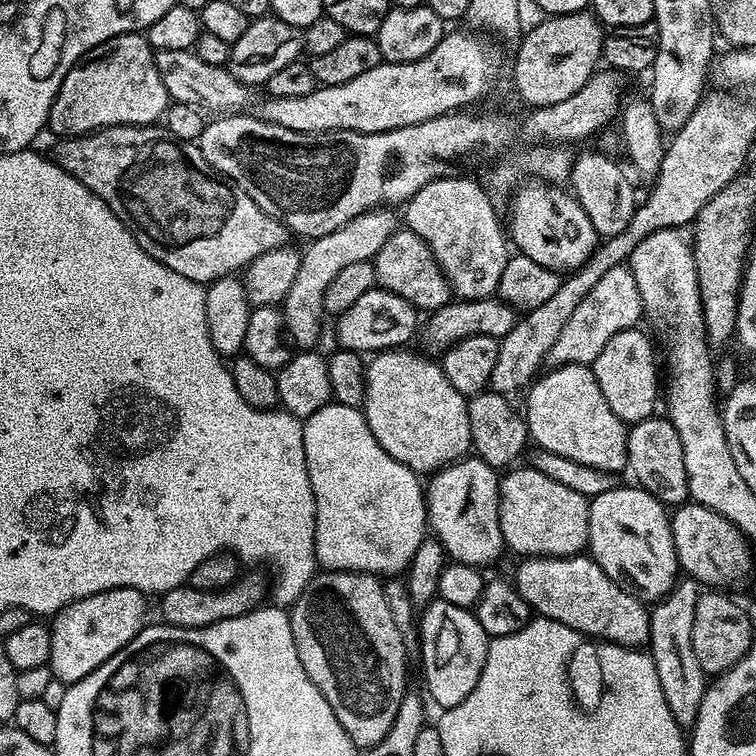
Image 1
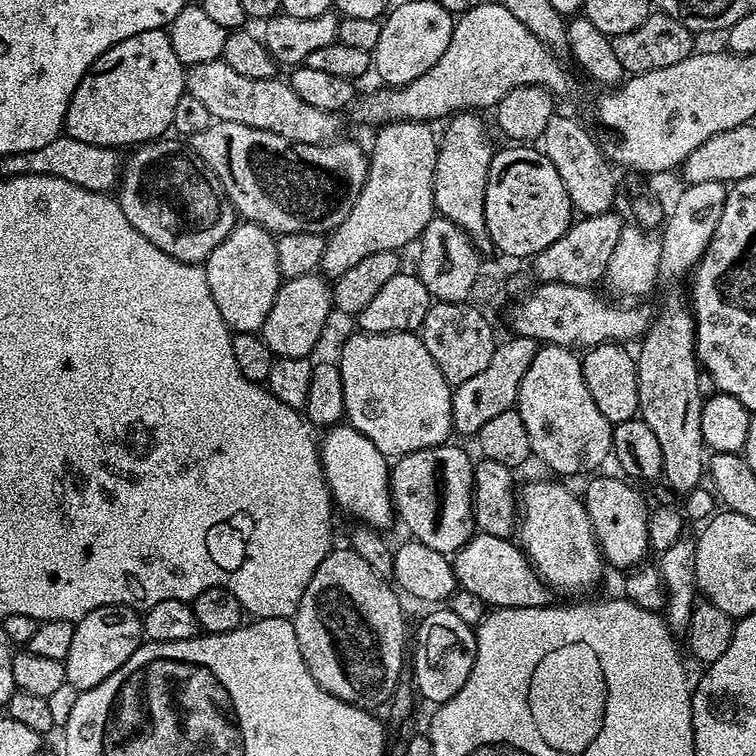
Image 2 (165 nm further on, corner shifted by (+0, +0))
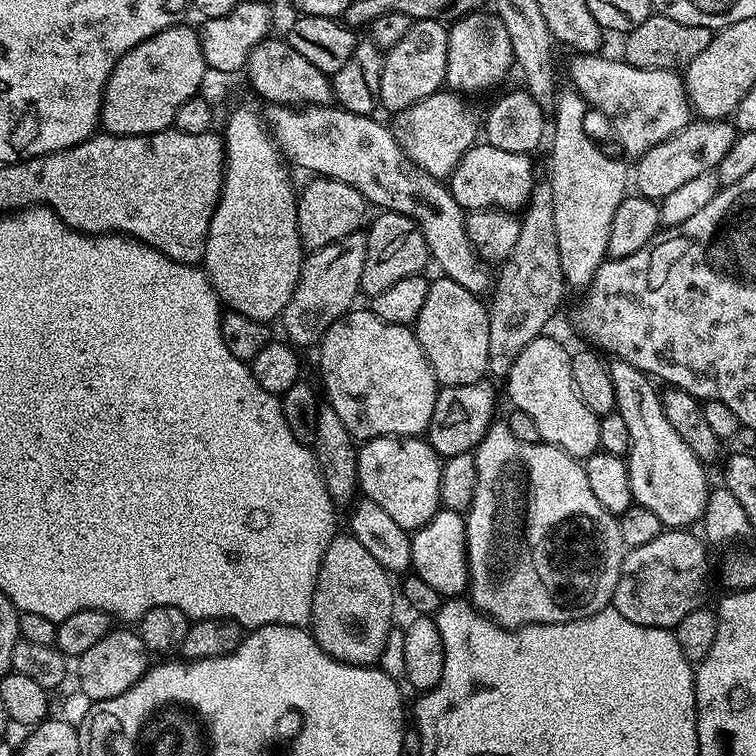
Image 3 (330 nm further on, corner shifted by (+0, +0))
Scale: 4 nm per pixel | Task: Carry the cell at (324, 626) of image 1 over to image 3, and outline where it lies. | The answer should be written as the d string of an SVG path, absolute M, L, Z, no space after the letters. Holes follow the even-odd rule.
M350 534L333 536L330 546L326 546L326 554L320 563L320 573L312 603L310 631L320 649L333 656L335 660L341 660L343 664L375 665L380 655L384 653L386 638L394 631L392 580L390 573L363 548L358 538Z

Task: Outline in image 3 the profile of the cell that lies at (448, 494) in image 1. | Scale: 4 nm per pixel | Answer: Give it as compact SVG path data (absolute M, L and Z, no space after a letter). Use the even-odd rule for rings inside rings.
M379 436L359 445L359 491L367 499L378 502L398 526L405 530L420 528L440 511L440 479L442 457L431 447L427 439L419 436Z

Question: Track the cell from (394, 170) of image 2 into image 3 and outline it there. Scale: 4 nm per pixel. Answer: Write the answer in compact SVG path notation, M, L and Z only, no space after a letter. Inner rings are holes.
M441 90L391 117L392 133L409 165L437 178L451 177L452 171L460 165L462 154L478 140L478 116L476 120L471 106L464 100L467 99L463 95Z

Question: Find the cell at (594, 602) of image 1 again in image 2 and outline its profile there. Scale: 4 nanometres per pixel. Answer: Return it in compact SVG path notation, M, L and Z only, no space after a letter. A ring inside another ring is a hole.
M477 531L454 553L454 567L457 585L478 594L484 605L493 609L549 607L548 585L511 539Z

